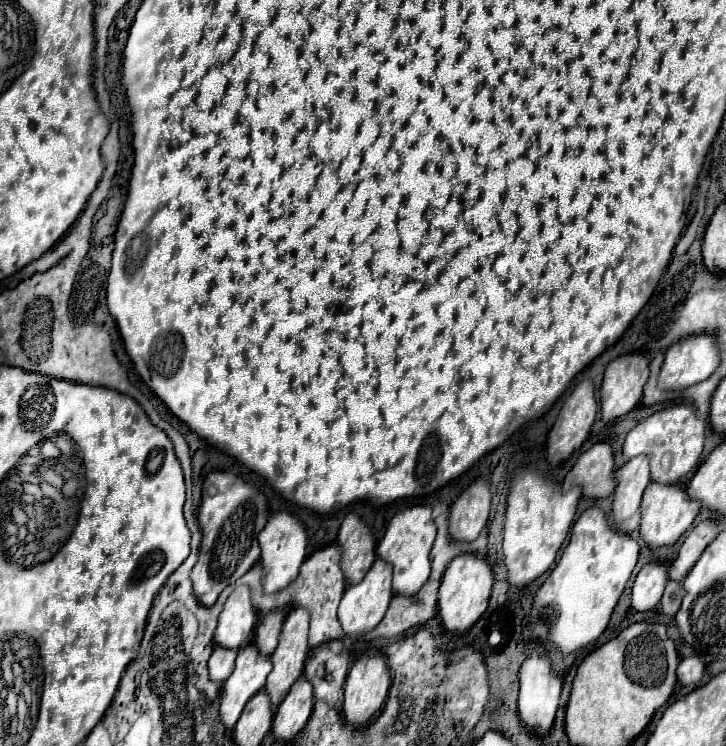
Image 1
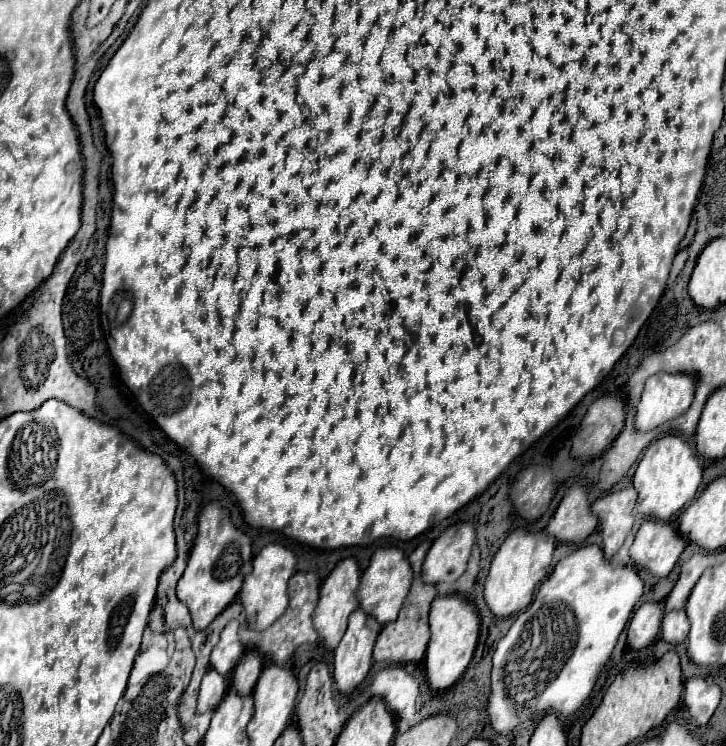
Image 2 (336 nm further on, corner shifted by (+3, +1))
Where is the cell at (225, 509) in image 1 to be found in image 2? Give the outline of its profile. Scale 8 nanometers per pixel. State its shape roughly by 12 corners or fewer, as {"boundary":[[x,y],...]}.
{"boundary":[[215,500],[177,582],[205,630],[251,572],[251,538]]}

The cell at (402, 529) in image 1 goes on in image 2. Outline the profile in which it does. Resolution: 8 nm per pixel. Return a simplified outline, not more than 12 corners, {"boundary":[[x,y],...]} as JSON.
{"boundary":[[379,548],[359,586],[361,610],[393,622],[413,570],[403,550]]}

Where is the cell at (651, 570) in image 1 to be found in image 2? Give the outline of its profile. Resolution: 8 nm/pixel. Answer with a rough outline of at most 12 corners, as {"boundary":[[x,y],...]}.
{"boundary":[[645,602],[629,622],[631,648],[651,644],[663,620],[661,602]]}

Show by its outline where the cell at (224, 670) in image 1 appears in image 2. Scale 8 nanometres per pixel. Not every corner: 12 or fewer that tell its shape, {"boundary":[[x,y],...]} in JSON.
{"boundary":[[209,670],[201,680],[197,712],[215,710],[229,684]]}

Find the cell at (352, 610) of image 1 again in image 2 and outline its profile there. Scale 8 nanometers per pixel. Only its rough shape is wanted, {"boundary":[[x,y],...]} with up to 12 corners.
{"boundary":[[357,608],[335,648],[333,676],[351,694],[371,668],[381,624]]}

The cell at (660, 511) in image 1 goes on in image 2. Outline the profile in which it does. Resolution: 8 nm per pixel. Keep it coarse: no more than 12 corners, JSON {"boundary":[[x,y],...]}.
{"boundary":[[645,520],[631,560],[663,578],[687,540],[671,522]]}

